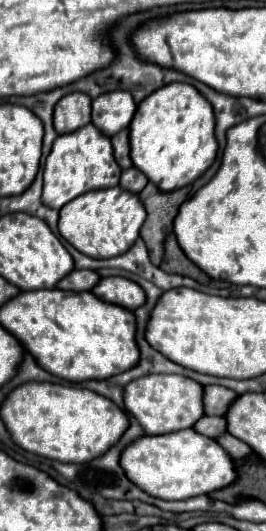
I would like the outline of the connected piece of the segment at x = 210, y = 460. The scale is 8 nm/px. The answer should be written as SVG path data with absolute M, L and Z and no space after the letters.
M180 430L176 434L162 436L142 436L122 452L122 468L138 488L164 500L184 500L210 494L230 486L238 478L230 454L214 438L204 438L194 430Z

